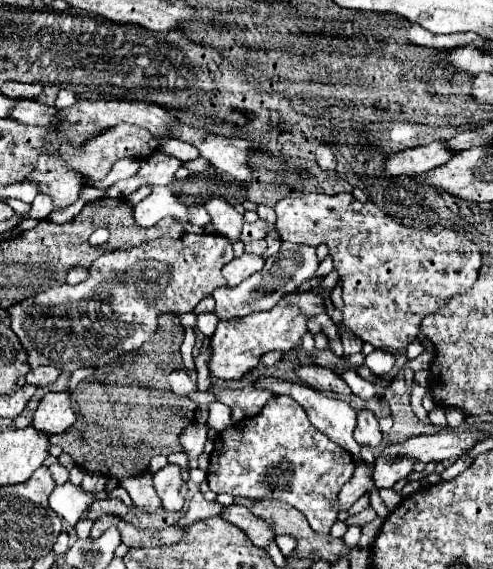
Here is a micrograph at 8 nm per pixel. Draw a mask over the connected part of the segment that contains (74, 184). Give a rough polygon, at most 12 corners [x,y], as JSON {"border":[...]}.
{"border":[[42,153],[38,169],[26,179],[54,207],[76,203],[82,175]]}

